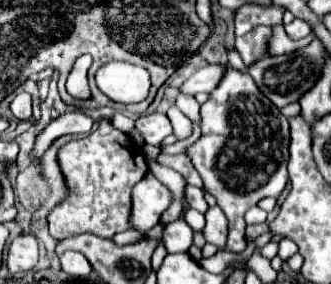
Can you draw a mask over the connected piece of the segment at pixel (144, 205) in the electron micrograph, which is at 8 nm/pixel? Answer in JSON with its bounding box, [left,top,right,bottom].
[133,172,173,232]

